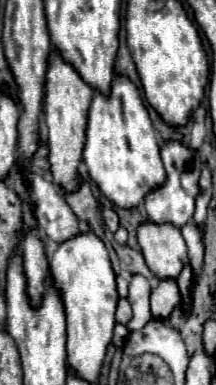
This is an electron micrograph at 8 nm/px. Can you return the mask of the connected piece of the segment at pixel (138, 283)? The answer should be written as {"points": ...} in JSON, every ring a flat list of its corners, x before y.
{"points":[[134,274,132,282,130,282,130,294,128,294,128,302,132,304,132,320,126,324,126,328,132,330,140,330,144,328,146,322,152,320,152,312,150,312,150,282,140,276]]}

